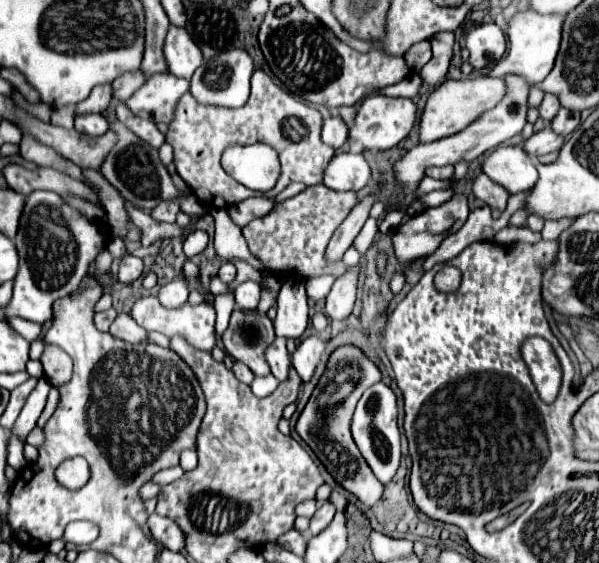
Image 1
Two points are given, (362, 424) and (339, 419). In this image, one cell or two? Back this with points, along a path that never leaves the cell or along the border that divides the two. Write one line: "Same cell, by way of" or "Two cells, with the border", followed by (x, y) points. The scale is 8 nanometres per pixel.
Two cells, with the border (382, 381), (370, 386), (362, 394), (354, 412), (351, 433), (362, 456), (372, 469), (374, 476), (384, 485)

